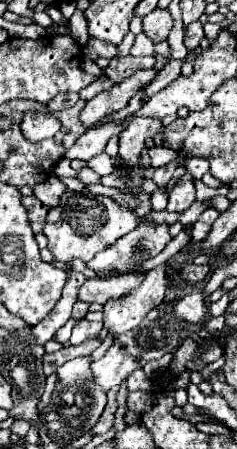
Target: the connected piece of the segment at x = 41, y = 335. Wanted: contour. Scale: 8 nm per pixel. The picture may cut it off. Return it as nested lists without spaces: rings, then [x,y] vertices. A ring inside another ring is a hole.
[[[70,272],[68,274],[68,282],[64,286],[64,292],[62,292],[62,298],[60,302],[56,304],[56,308],[38,324],[32,328],[32,336],[36,338],[38,344],[46,344],[70,318],[72,314],[72,306],[76,302],[76,294],[78,294],[78,288],[84,284],[84,274],[80,272]]]

